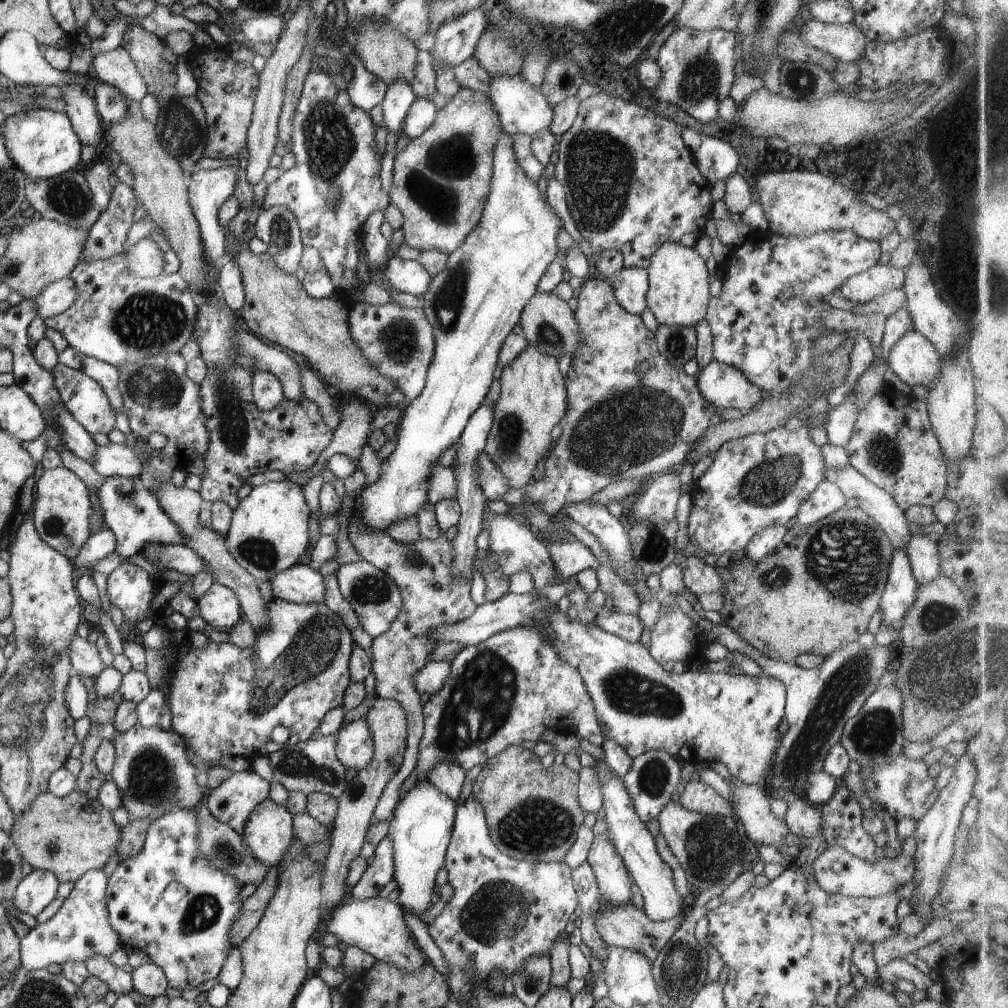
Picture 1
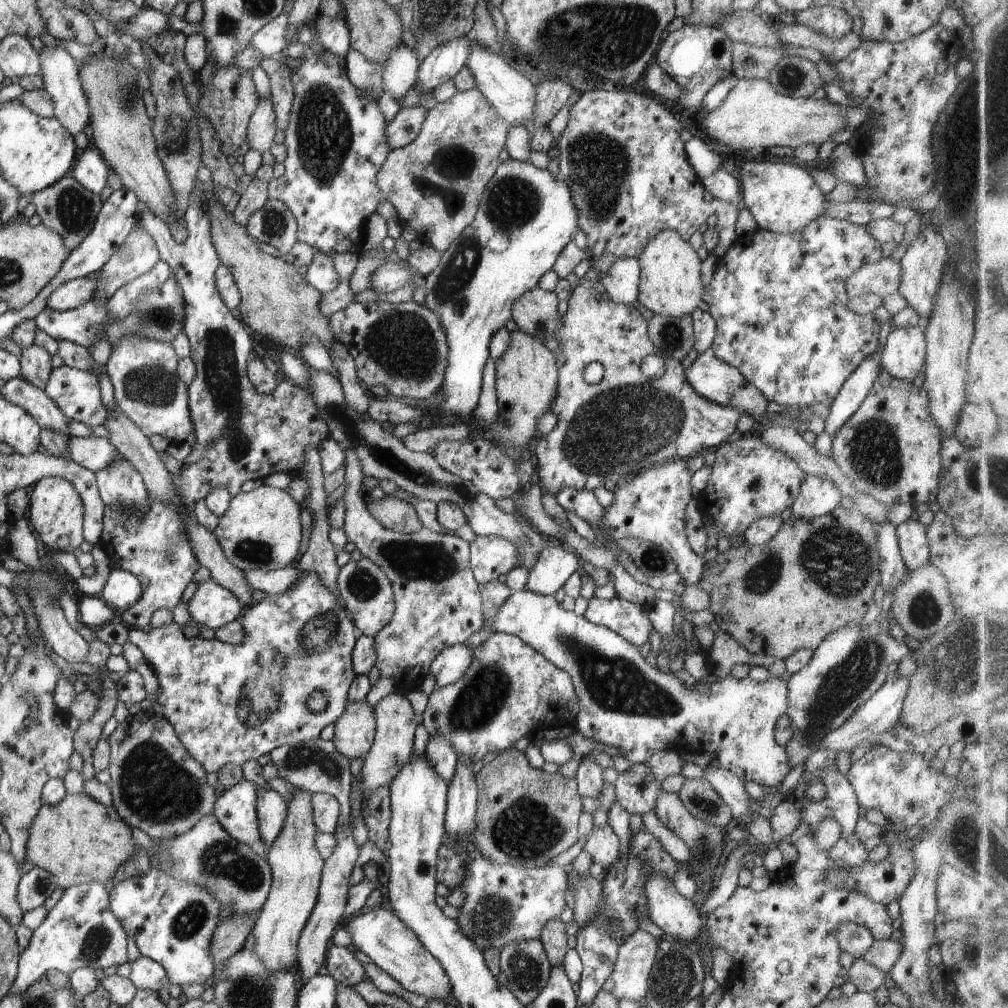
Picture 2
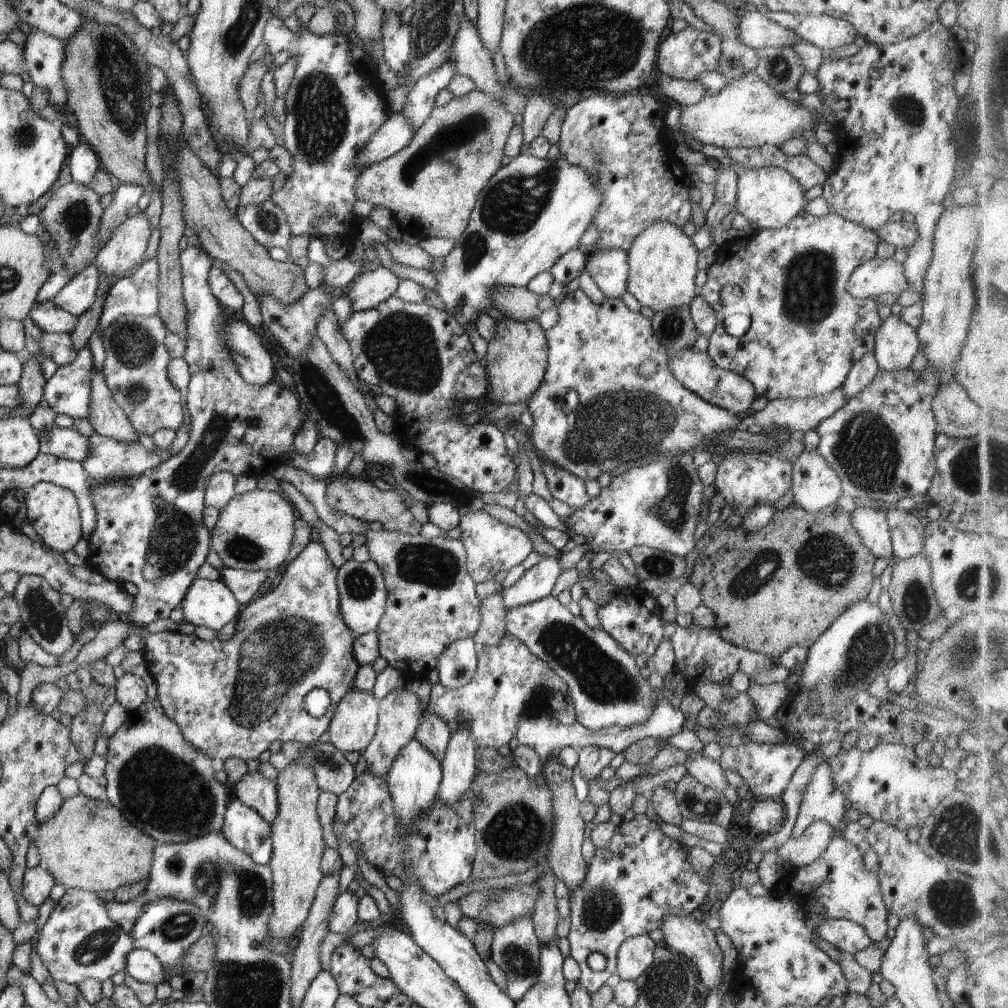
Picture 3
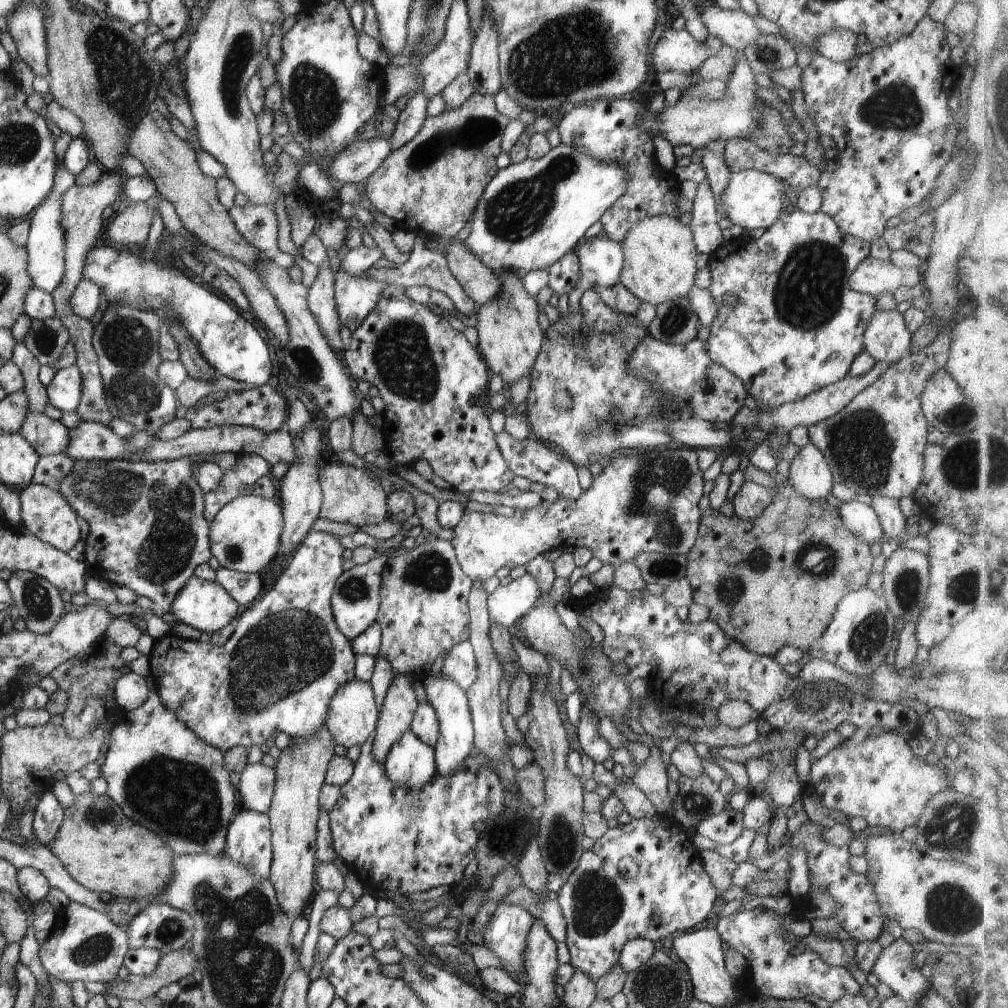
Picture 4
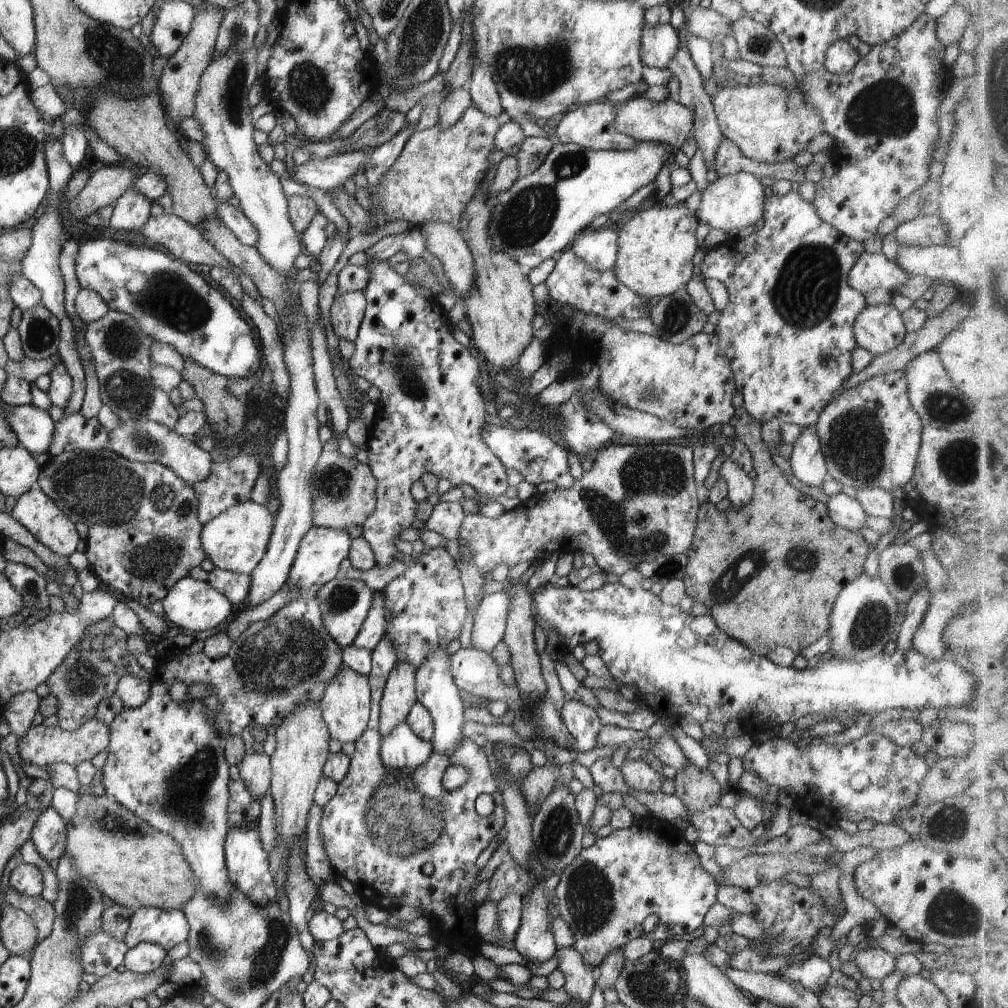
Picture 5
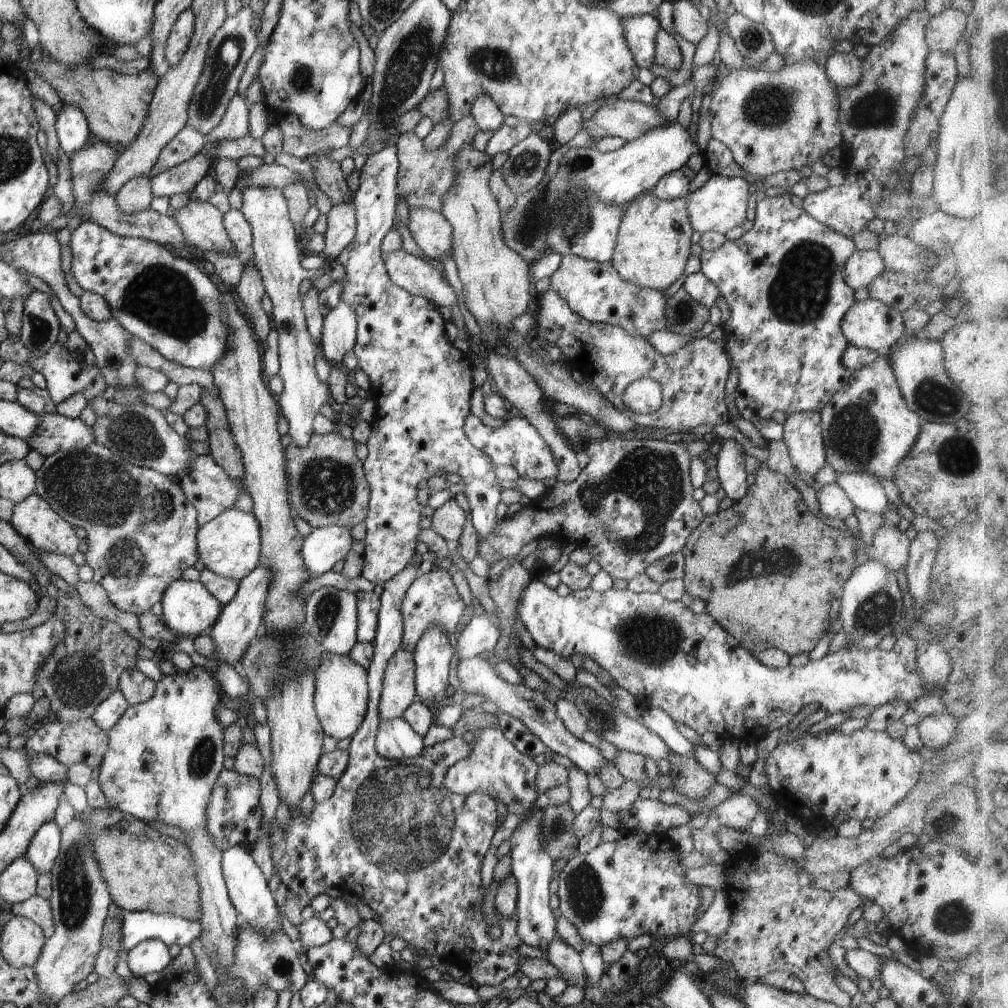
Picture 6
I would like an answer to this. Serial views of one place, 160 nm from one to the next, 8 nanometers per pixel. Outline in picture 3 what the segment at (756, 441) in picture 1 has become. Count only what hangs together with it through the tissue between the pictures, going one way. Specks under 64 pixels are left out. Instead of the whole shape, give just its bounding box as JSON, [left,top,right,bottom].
[713,452,793,516]

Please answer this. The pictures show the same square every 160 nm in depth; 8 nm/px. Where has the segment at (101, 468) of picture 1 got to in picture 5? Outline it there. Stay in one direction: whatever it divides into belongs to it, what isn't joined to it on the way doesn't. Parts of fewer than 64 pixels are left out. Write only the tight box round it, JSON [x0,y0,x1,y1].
[7,406,55,454]

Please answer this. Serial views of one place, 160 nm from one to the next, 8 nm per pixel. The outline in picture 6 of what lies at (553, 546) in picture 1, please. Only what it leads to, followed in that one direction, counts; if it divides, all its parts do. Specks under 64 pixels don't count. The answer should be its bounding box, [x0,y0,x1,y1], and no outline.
[455,614,501,660]

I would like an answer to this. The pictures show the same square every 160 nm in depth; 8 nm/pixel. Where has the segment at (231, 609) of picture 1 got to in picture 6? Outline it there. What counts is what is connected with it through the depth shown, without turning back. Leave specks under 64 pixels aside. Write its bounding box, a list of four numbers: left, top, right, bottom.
[161,578,223,636]

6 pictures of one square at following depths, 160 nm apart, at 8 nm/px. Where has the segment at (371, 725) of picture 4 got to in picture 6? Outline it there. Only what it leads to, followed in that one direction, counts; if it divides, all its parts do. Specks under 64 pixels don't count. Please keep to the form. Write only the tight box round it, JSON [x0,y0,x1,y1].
[314,651,369,740]

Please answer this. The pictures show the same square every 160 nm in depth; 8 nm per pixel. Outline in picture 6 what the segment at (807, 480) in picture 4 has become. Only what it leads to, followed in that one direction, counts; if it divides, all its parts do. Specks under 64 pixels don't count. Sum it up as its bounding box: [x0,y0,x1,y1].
[781,411,827,480]

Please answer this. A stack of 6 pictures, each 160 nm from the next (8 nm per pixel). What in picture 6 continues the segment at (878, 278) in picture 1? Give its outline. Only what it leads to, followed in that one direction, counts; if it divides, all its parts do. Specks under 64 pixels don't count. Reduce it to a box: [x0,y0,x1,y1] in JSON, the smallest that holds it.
[842,249,886,290]

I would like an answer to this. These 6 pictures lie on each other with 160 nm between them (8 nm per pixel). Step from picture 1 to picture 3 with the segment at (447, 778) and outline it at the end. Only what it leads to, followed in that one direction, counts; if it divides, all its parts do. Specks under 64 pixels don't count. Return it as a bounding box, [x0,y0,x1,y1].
[414,711,451,760]

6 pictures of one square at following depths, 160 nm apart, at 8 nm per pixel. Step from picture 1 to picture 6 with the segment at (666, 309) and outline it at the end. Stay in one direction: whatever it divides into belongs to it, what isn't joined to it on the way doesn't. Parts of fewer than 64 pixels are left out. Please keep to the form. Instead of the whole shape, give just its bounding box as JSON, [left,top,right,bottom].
[611,192,694,290]

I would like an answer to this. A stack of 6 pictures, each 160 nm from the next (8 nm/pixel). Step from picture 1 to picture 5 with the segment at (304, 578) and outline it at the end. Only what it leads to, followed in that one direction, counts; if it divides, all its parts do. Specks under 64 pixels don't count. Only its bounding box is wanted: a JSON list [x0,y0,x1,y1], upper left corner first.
[207,568,251,606]

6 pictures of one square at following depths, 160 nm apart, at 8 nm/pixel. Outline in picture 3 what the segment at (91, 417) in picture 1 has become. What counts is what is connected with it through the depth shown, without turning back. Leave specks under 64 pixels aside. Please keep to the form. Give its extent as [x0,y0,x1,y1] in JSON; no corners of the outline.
[43,258,159,418]

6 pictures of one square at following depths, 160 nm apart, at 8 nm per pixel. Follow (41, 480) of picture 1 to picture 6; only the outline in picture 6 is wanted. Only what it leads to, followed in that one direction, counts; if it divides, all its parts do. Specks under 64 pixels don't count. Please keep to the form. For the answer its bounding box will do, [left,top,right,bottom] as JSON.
[9,492,80,557]

